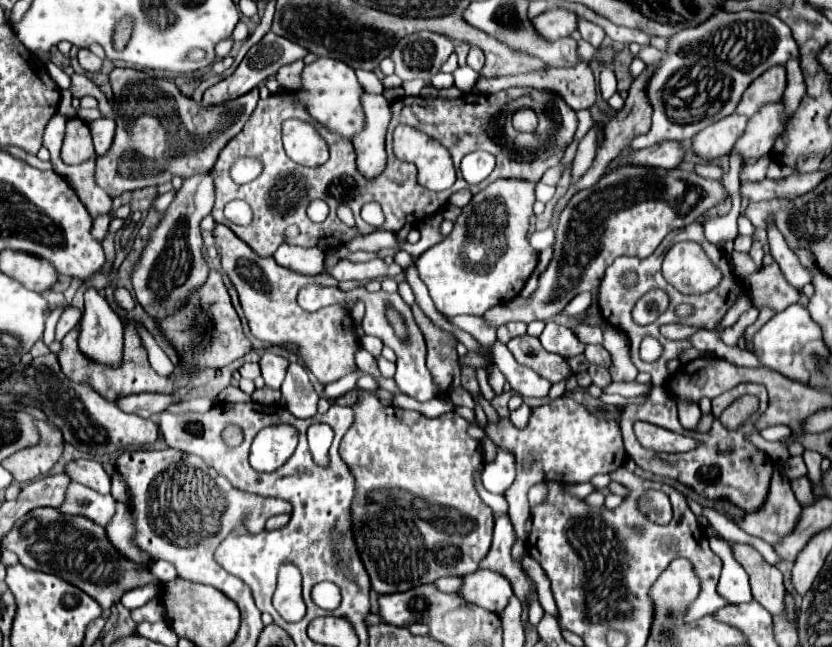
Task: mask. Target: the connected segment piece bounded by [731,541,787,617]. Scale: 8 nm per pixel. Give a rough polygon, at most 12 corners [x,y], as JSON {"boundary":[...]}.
{"boundary":[[731,541],[751,591],[771,615],[785,615],[785,585],[757,549]]}

